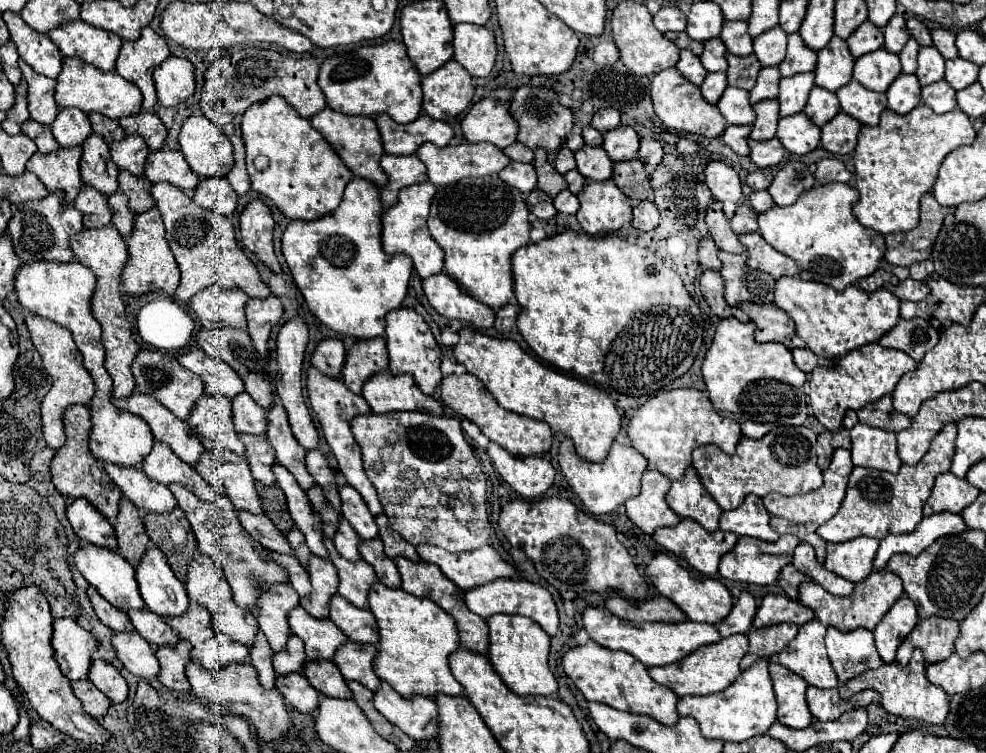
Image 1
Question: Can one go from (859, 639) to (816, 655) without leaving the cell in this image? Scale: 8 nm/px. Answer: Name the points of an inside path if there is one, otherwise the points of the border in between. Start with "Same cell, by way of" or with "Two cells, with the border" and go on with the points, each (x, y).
Two cells, with the border (828, 628), (825, 635), (826, 650), (829, 659), (831, 660), (831, 665), (833, 666), (835, 673), (837, 673), (837, 677), (840, 684)

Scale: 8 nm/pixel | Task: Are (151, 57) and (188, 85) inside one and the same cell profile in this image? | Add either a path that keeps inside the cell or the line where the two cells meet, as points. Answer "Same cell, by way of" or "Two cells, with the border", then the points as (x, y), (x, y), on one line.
Two cells, with the border (158, 104), (155, 82), (152, 74), (153, 71), (159, 65), (161, 65), (163, 61), (166, 61), (172, 54)

